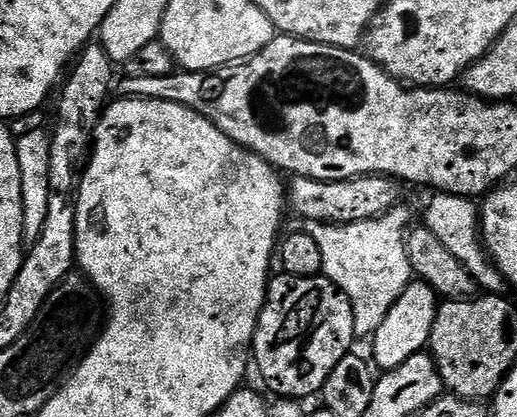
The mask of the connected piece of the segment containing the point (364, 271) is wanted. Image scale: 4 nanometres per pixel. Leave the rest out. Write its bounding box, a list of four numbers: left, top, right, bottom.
[290,203,413,338]

